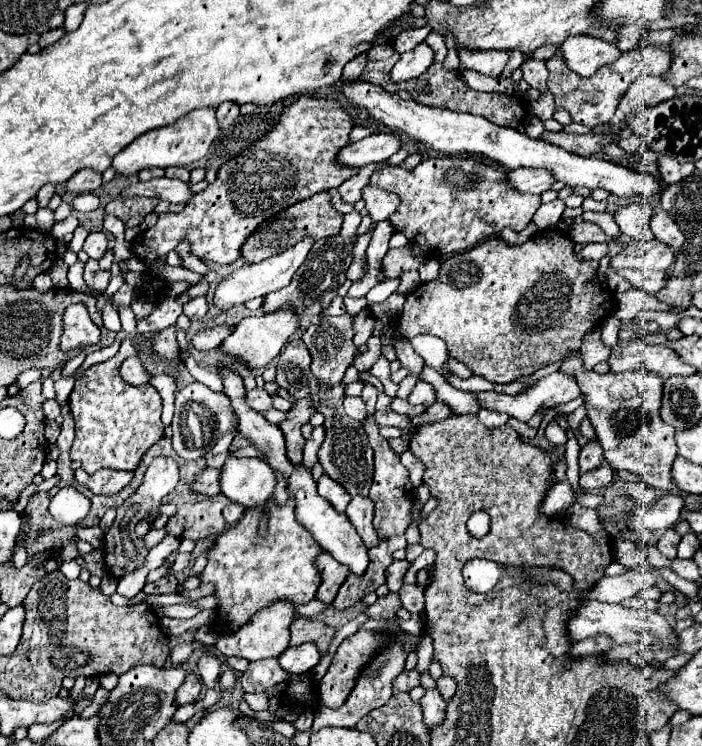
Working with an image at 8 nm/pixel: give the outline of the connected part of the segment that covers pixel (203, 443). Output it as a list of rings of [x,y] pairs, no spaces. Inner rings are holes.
[[[199,382],[187,384],[175,394],[175,416],[171,424],[173,450],[185,460],[203,458],[205,452],[213,448],[217,440],[235,424],[237,424],[237,416],[225,394],[217,394]]]

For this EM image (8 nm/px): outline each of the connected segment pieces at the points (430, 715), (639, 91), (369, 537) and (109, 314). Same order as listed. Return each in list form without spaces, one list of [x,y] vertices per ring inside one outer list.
[[[427,690],[423,700],[421,700],[421,710],[423,710],[423,724],[425,726],[439,726],[443,722],[447,702],[441,698],[437,690]]]
[[[641,76],[631,84],[627,94],[623,96],[619,110],[623,114],[635,110],[639,104],[655,104],[659,100],[667,100],[675,96],[675,88],[663,80],[663,76]]]
[[[355,496],[349,506],[347,506],[347,512],[345,512],[351,520],[351,524],[357,528],[363,544],[367,548],[373,548],[379,544],[379,538],[377,538],[377,532],[371,524],[373,520],[373,502],[367,498],[367,496]]]
[[[108,299],[102,313],[103,325],[110,331],[118,332],[121,330],[121,322],[118,312],[112,307],[111,300]]]

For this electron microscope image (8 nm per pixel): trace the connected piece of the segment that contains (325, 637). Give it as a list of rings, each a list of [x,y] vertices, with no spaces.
[[[295,618],[291,622],[291,640],[289,646],[299,646],[303,642],[313,642],[321,654],[327,654],[335,630],[315,618]]]

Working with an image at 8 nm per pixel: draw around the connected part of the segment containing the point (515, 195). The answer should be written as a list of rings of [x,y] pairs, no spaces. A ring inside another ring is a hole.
[[[445,156],[445,158],[427,158],[413,170],[405,170],[401,166],[387,166],[371,176],[371,186],[379,186],[385,190],[395,192],[401,198],[401,206],[389,216],[391,226],[395,232],[401,232],[407,236],[409,242],[421,246],[429,256],[451,256],[469,250],[479,240],[499,236],[503,228],[511,228],[521,232],[541,206],[541,196],[523,194],[517,192],[513,186],[507,184],[507,168],[493,168],[487,166],[475,158],[461,158],[461,156]],[[459,176],[471,176],[471,188],[467,188],[465,182],[457,182]]]

